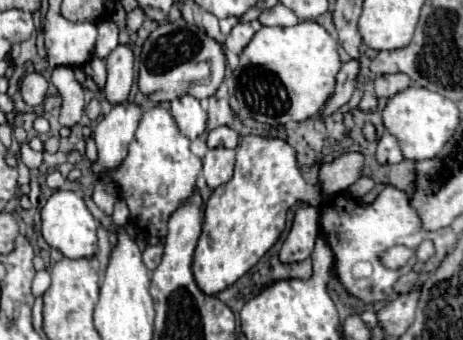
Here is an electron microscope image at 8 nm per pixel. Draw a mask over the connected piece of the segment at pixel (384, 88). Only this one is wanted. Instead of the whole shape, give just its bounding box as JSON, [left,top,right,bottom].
[374,72,412,98]

